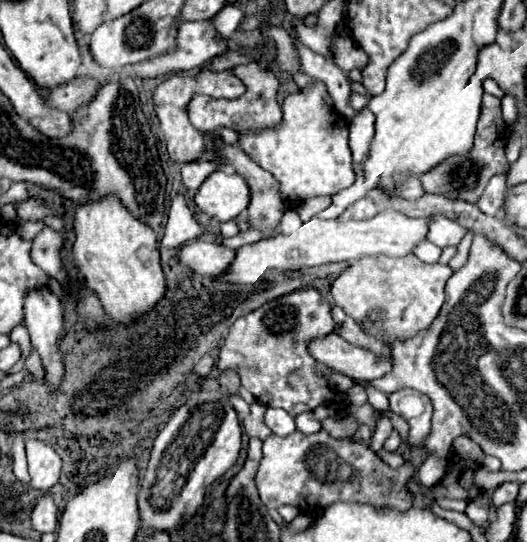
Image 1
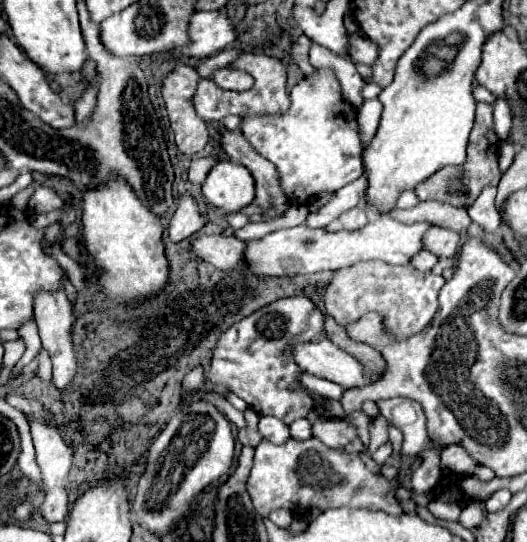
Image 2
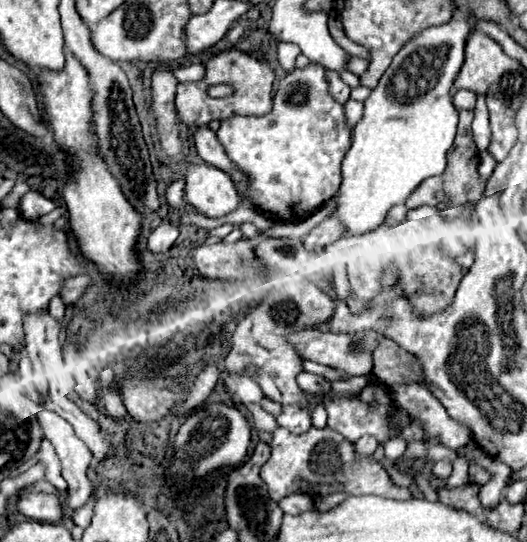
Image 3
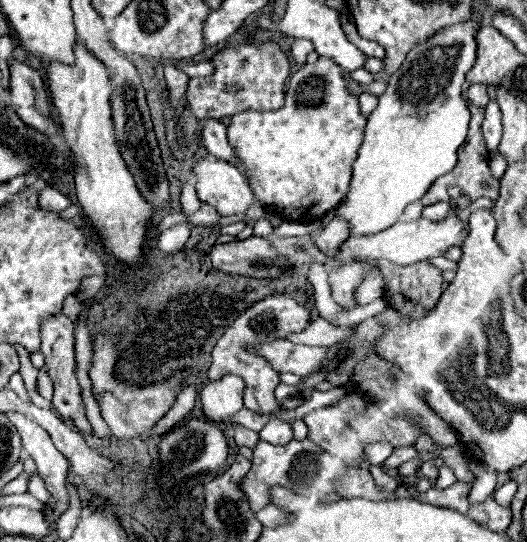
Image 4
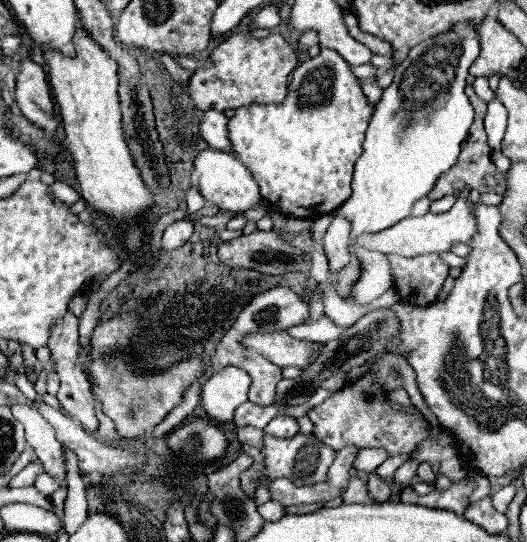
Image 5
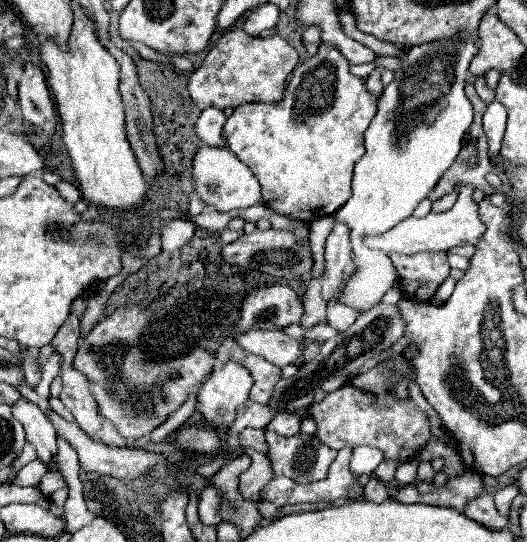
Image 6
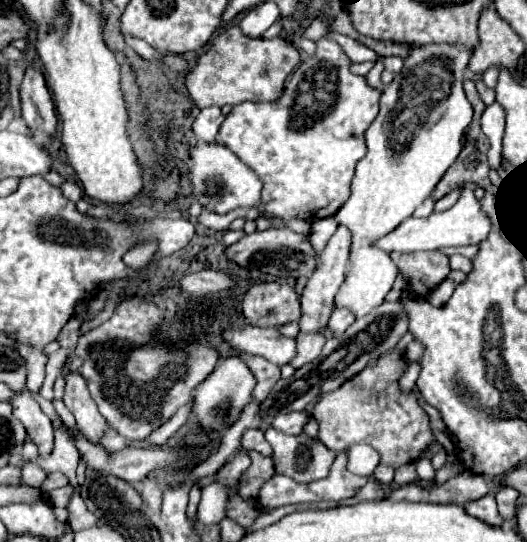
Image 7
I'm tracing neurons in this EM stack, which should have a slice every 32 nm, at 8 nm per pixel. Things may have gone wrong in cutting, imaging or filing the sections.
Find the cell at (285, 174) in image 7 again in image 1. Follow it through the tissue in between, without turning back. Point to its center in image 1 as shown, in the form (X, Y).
(308, 153)

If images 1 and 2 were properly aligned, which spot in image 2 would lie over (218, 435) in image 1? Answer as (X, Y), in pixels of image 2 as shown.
(210, 443)

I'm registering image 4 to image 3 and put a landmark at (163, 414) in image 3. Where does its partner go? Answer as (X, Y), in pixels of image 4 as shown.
(143, 427)

